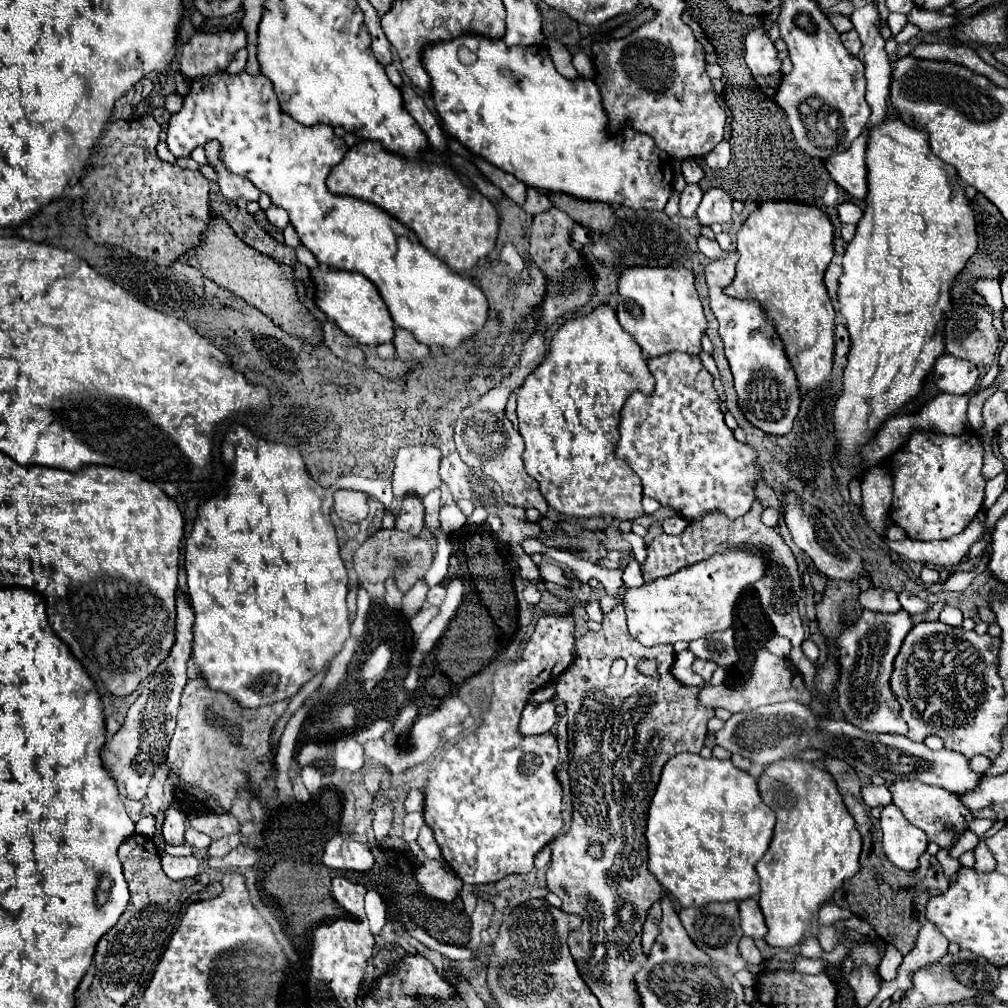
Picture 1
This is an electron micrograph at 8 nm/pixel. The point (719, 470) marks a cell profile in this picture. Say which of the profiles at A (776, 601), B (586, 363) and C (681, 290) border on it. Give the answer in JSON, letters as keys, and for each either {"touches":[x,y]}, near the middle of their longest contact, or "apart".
{"A":{"touches":[724,514]},"B":{"touches":[619,427]},"C":{"touches":[671,351]}}

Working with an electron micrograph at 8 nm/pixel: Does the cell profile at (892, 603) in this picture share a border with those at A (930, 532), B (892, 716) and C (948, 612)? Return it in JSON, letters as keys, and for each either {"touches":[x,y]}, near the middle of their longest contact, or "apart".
{"A":"apart","B":{"touches":[882,612]},"C":"apart"}

